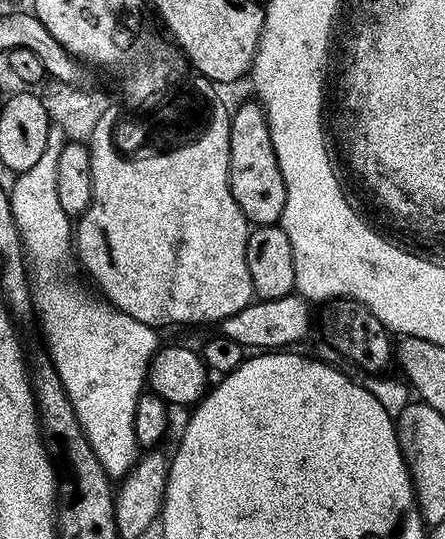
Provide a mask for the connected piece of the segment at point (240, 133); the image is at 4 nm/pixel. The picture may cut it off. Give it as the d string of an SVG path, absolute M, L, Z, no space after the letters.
M256 100L244 102L237 111L231 113L231 116L228 165L230 192L238 208L242 208L245 218L253 227L275 226L284 217L286 184L278 168L278 156L274 156L268 117L264 115L263 106Z

